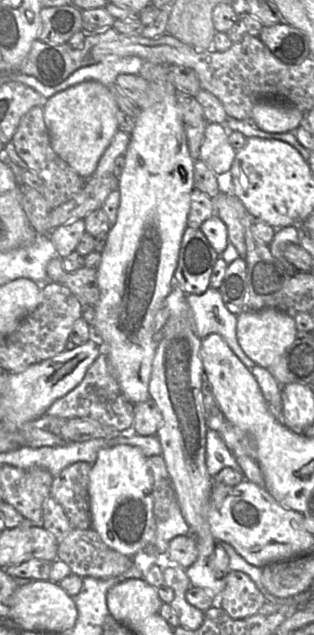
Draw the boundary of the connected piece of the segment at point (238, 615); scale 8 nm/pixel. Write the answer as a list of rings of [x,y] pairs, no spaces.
[[[230,571],[225,587],[215,598],[215,607],[226,611],[233,619],[244,619],[259,612],[266,603],[264,594],[247,574]]]

